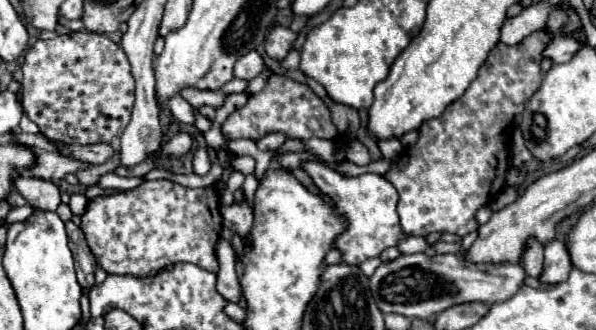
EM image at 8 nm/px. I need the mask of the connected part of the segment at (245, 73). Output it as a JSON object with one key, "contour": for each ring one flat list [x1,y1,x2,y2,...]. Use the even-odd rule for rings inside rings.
{"contour":[[253,50,253,54,245,54,243,58,237,60,237,66,235,66,235,78,239,80,253,80,255,76,259,76,261,72,265,70,265,64,263,64,263,58]]}

